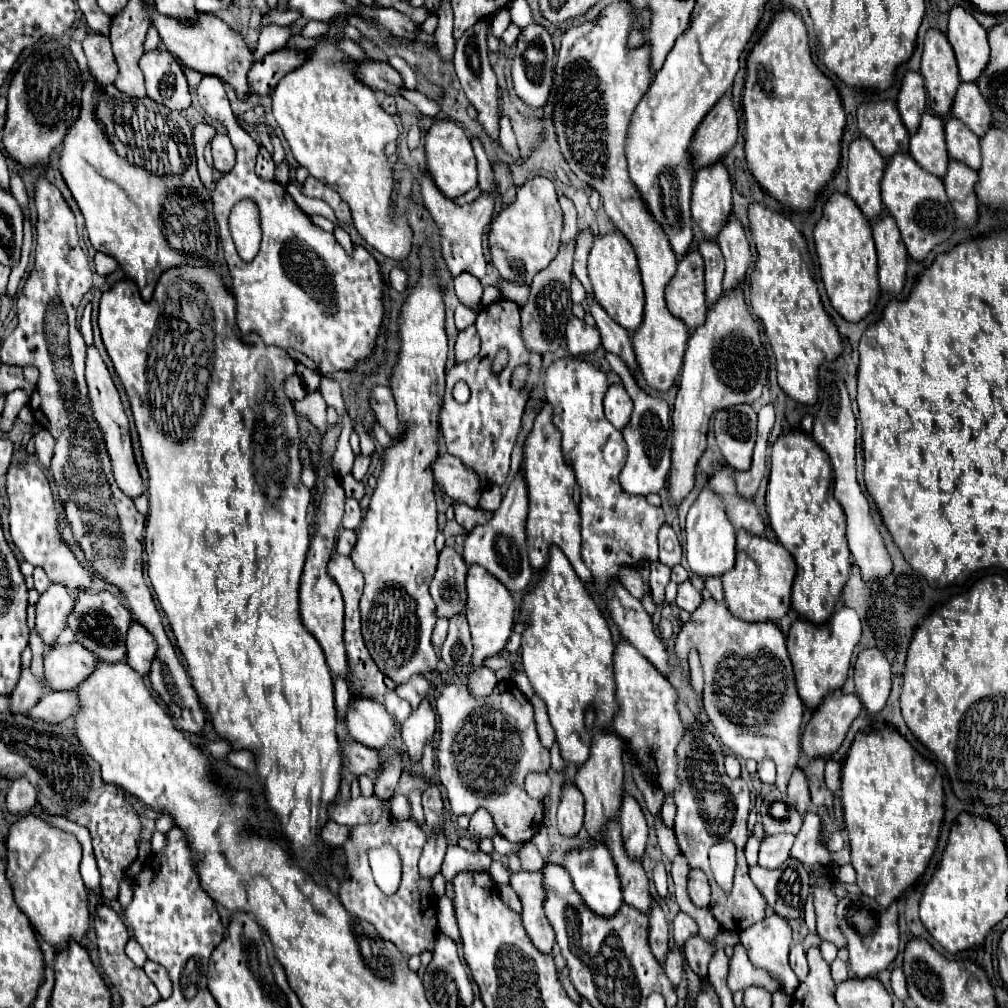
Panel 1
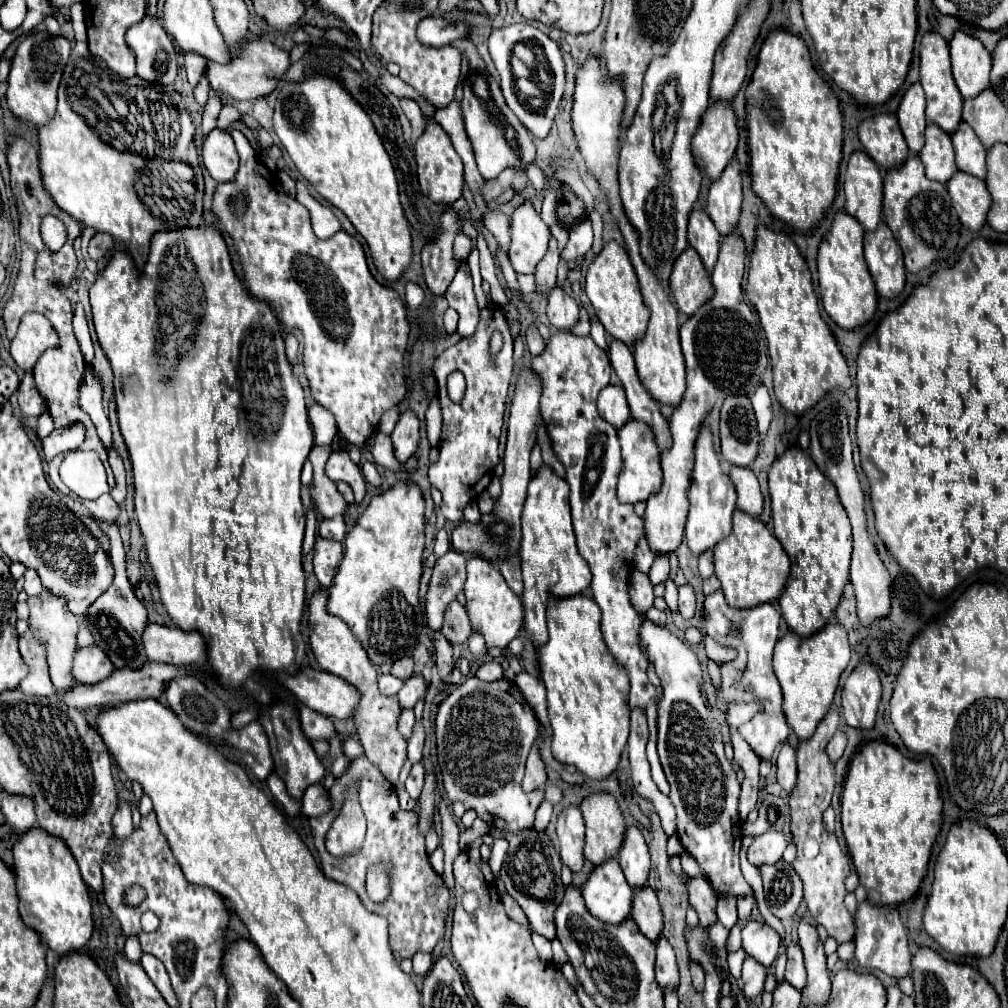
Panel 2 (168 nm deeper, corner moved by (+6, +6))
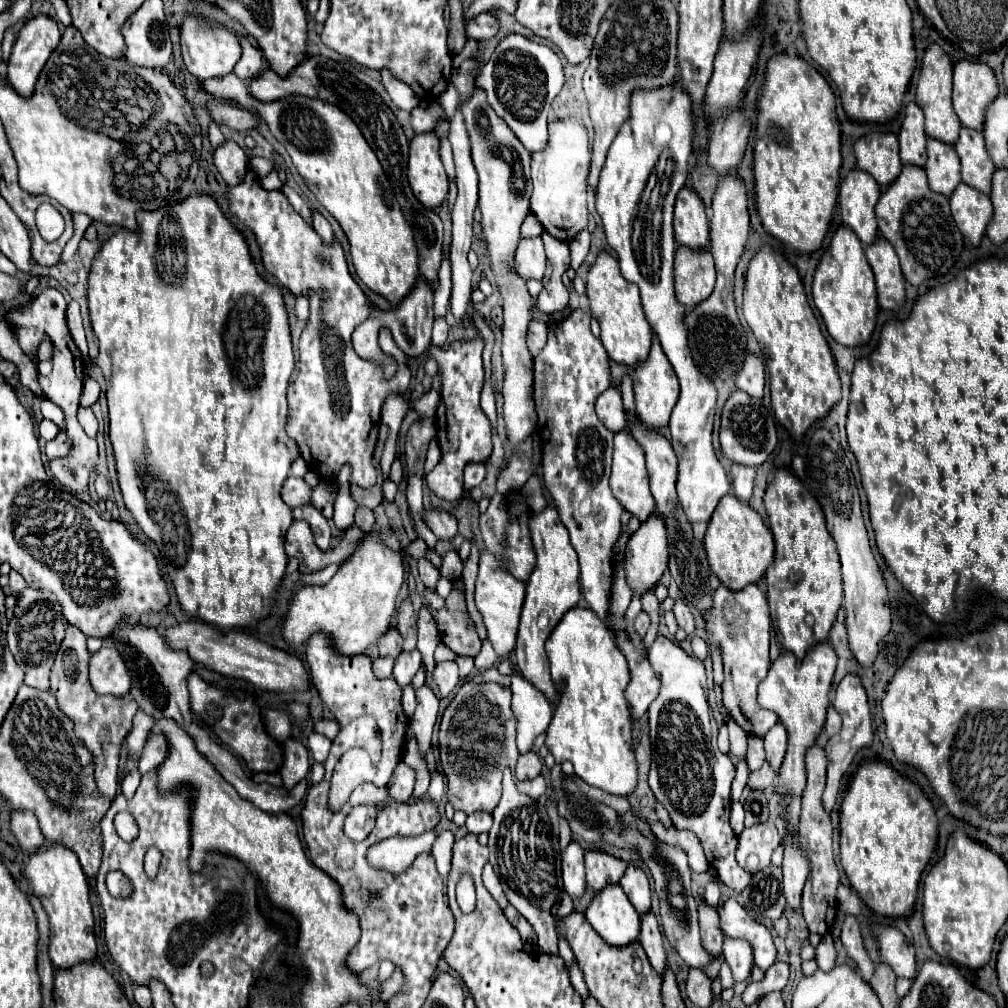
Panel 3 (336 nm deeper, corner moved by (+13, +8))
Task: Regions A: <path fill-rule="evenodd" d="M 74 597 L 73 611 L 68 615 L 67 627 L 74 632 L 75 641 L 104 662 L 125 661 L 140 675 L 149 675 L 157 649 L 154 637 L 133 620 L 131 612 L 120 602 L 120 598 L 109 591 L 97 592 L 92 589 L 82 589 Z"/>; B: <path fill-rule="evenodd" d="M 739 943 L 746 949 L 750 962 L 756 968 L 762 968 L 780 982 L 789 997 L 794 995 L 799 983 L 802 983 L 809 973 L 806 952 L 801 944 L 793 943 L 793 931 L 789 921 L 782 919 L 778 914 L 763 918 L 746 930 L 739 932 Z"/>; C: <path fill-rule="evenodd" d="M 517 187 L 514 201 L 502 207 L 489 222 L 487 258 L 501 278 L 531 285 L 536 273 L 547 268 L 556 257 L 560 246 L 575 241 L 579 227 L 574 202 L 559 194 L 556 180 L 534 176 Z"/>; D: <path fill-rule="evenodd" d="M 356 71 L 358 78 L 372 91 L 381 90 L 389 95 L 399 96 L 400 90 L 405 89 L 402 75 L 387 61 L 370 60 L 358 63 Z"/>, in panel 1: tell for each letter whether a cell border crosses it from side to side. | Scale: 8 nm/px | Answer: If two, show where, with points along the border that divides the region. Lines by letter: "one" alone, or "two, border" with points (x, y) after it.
A: two, border (132, 619), (123, 642), (125, 660)
B: two, border (793, 943), (788, 950), (788, 962), (799, 982)
C: two, border (559, 194), (557, 197), (558, 206), (562, 212), (561, 244)
D: one

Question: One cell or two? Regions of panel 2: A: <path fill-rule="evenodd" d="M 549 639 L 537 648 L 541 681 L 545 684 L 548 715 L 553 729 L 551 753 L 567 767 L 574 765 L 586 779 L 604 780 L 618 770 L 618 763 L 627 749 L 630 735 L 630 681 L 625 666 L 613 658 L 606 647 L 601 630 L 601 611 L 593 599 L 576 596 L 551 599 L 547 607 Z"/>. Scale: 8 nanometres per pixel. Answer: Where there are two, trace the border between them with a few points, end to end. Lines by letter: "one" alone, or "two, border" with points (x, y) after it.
A: one

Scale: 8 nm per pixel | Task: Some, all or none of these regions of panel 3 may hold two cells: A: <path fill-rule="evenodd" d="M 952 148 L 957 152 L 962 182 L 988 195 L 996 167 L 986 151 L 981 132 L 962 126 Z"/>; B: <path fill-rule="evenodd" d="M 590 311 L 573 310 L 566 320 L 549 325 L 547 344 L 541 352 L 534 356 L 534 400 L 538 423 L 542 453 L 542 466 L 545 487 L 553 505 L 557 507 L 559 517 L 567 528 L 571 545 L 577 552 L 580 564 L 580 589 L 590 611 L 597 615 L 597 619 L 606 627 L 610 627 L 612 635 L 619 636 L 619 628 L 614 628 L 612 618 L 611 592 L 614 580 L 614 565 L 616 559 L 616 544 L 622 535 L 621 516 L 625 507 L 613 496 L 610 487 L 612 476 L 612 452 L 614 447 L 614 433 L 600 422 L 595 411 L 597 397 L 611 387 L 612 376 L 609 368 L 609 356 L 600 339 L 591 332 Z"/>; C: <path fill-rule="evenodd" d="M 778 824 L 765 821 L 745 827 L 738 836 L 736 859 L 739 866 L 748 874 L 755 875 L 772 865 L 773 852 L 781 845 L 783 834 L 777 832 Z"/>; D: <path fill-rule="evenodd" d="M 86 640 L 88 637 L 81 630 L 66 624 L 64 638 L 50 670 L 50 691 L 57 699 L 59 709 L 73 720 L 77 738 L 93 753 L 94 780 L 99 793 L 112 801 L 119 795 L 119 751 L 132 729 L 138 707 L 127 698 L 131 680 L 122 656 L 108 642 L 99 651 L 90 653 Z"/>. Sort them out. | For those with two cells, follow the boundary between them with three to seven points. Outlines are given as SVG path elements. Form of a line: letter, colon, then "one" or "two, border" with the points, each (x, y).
A: one
B: one
C: one
D: two, border (90, 653), (86, 666), (90, 685), (100, 694), (126, 697)

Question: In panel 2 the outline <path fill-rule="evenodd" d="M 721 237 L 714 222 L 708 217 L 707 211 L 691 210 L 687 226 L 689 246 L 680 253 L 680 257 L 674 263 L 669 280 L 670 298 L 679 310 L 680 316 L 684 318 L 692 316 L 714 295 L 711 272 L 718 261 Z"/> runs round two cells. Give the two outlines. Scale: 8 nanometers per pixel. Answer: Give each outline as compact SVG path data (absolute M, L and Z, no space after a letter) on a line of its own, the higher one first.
M691 210L687 226L688 243L698 252L708 273L713 272L718 261L721 237L707 211Z
M687 246L680 253L680 257L674 263L672 275L670 275L669 288L671 290L670 298L679 310L680 316L684 318L692 316L714 295L711 273L708 273L694 248Z

